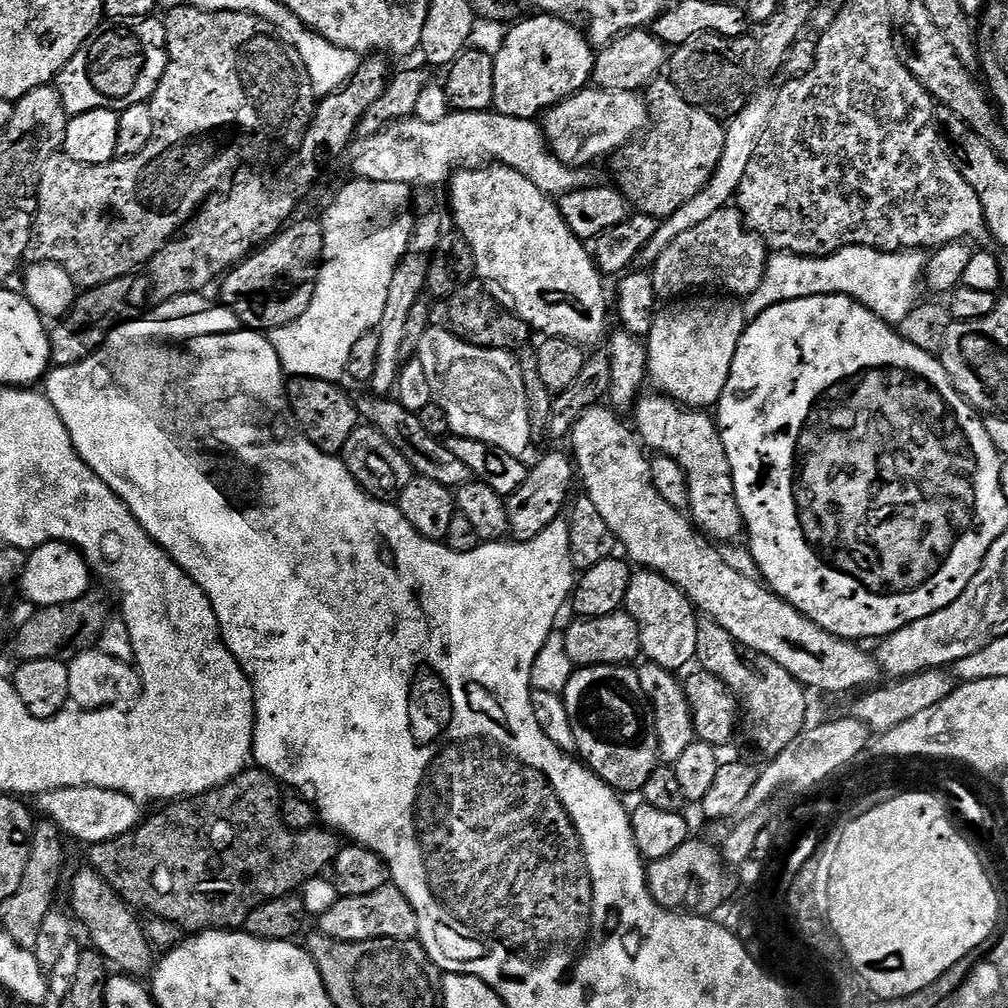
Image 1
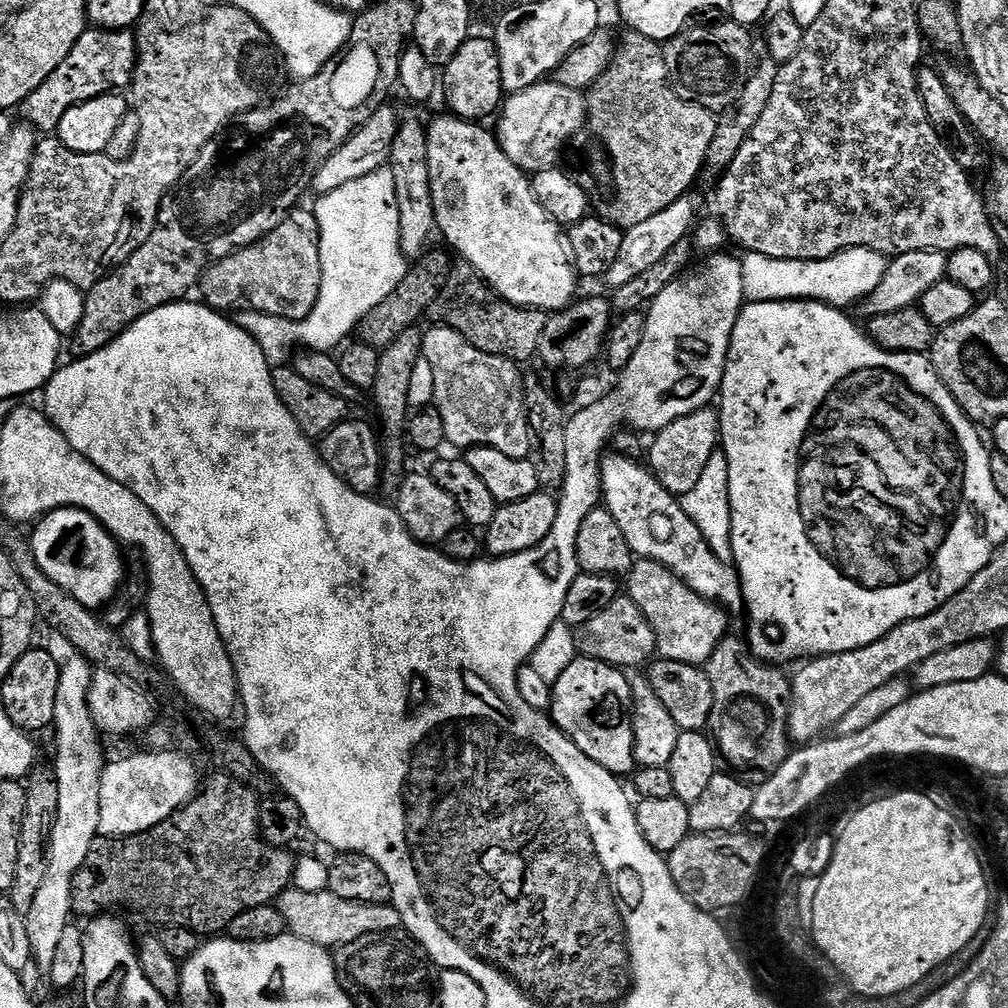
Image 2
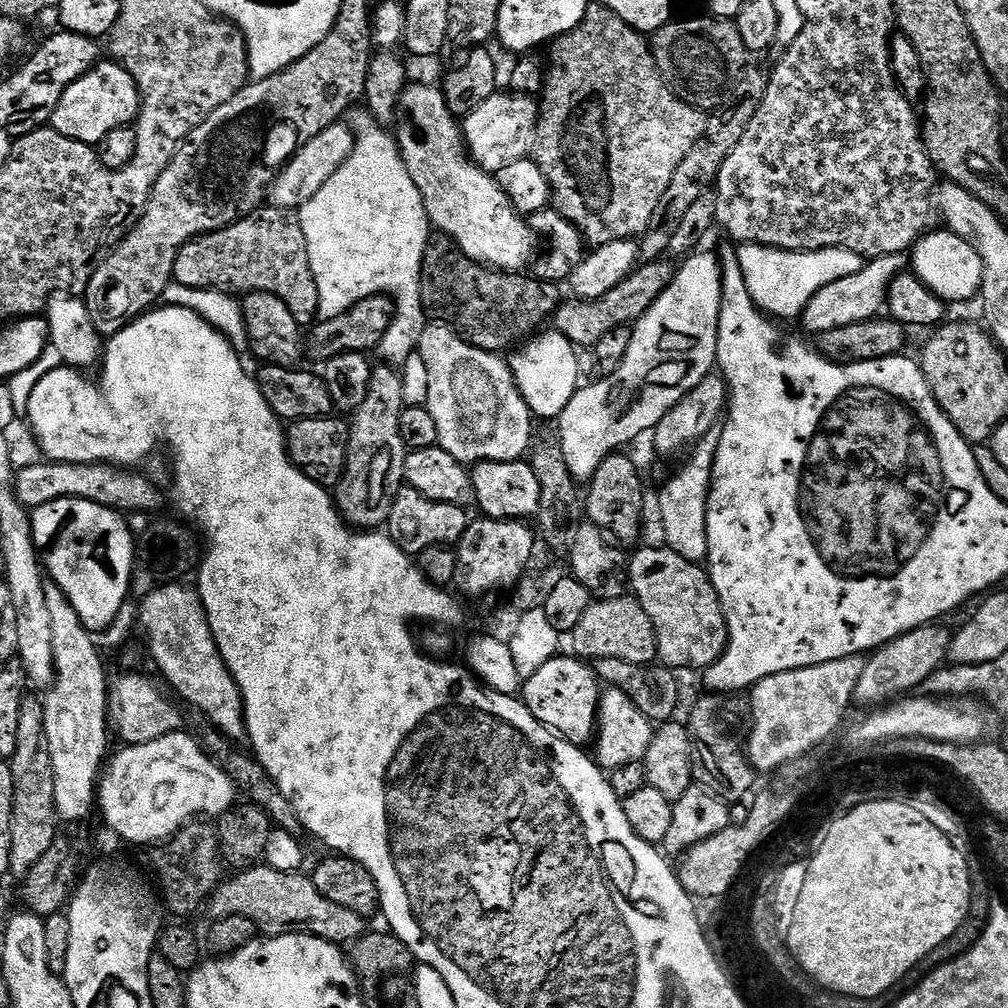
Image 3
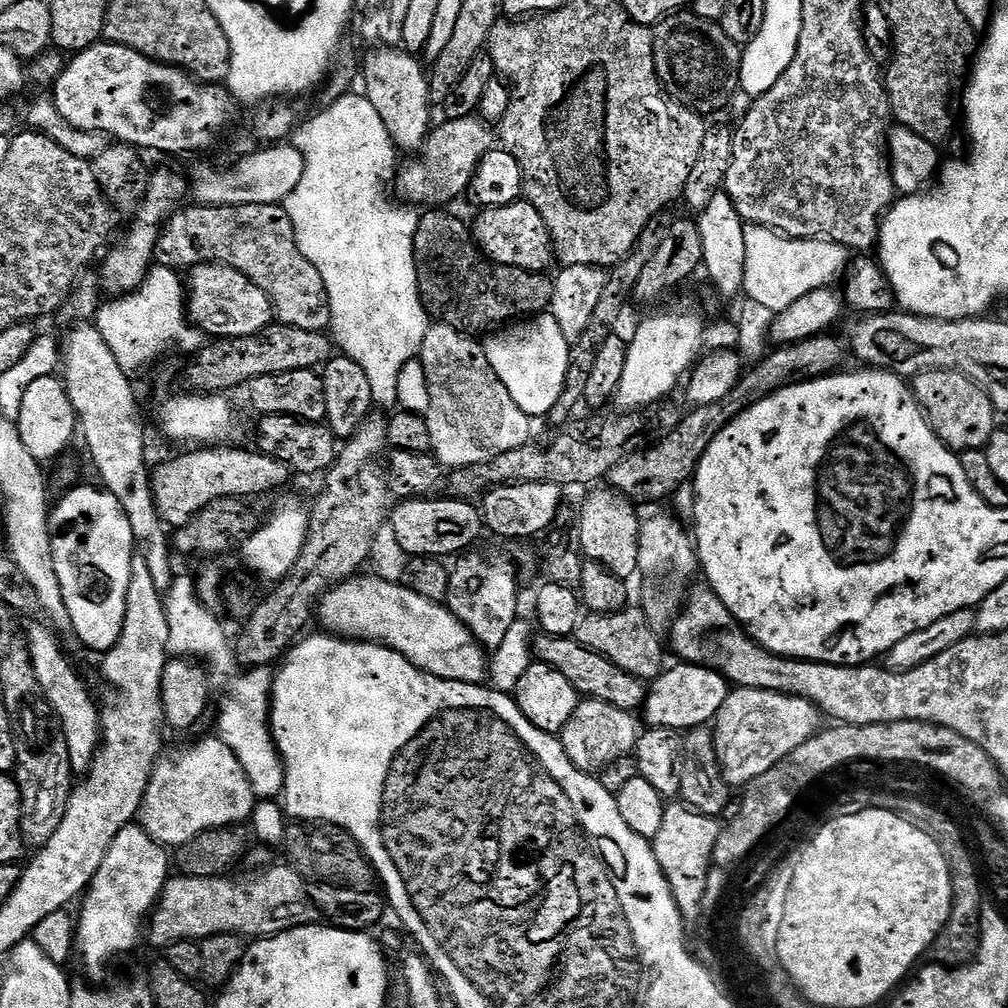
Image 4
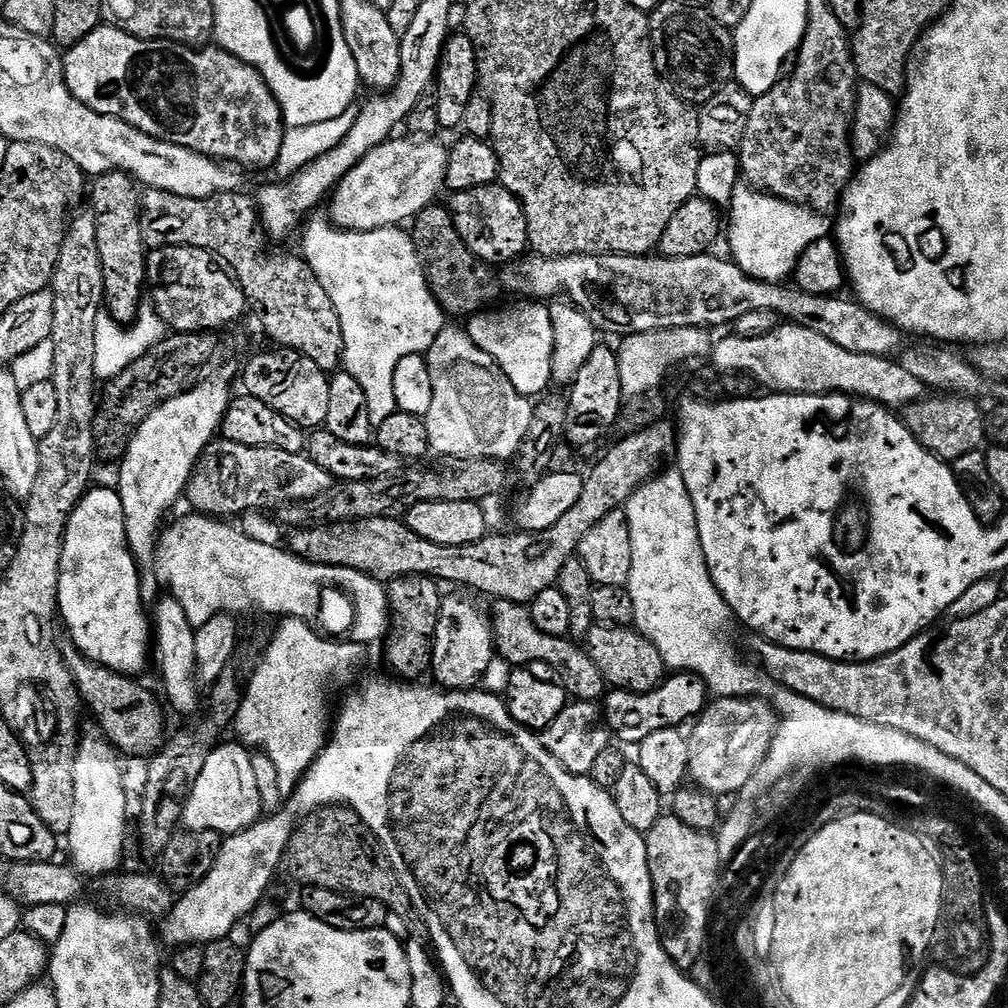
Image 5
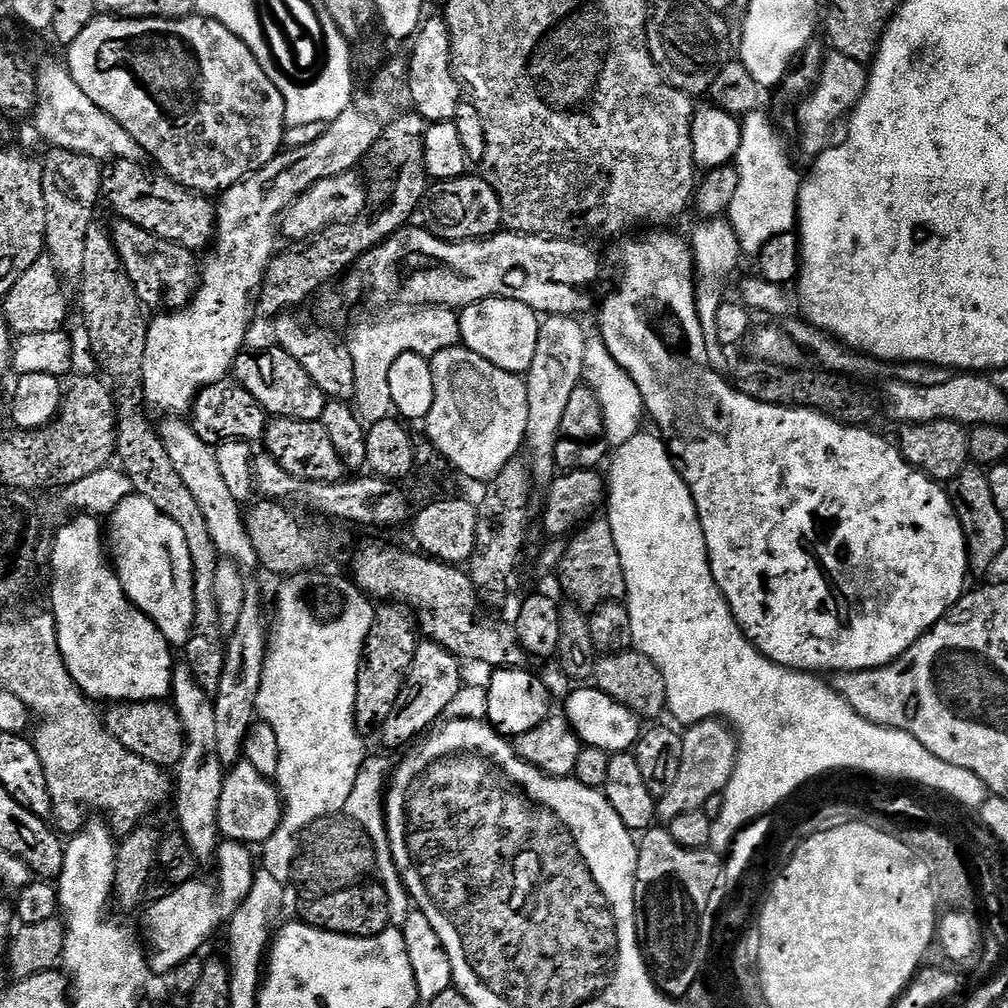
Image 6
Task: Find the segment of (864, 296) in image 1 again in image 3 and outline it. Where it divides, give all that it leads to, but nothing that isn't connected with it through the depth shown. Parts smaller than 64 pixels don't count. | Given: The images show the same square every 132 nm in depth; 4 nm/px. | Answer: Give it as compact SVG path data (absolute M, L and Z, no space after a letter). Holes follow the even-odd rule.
M745 244L739 249L740 265L744 271L744 285L761 312L772 318L797 317L804 307L830 282L858 274L866 263L865 257L845 248L823 248L817 252L787 252L781 248L767 248L764 244Z

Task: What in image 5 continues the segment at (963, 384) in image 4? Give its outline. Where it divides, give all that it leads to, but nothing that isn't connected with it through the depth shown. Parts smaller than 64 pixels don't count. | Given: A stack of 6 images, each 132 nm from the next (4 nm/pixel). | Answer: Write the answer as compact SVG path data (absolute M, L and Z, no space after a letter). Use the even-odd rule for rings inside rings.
M932 394L917 404L911 404L902 409L902 419L906 430L914 434L914 438L928 452L933 452L937 458L945 462L951 462L962 458L962 454L979 452L986 444L986 412L980 409L975 399L966 396L954 396L951 394Z

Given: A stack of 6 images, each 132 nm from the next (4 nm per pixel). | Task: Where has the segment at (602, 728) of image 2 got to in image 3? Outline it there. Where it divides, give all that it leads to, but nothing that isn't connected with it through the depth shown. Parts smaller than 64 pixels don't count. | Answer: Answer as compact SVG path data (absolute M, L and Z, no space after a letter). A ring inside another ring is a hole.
M557 654L522 684L524 705L545 728L563 736L571 744L584 746L596 731L596 714L600 707L602 685L593 669L585 661L571 654Z

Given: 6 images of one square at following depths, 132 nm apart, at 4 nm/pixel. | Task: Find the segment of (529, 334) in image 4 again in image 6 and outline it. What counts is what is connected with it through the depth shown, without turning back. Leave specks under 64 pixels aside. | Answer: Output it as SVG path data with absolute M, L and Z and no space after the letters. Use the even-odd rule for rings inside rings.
M495 296L466 306L459 313L459 319L463 347L486 358L486 362L494 362L494 366L502 370L527 374L534 362L534 350L538 350L541 317L534 309L522 302Z

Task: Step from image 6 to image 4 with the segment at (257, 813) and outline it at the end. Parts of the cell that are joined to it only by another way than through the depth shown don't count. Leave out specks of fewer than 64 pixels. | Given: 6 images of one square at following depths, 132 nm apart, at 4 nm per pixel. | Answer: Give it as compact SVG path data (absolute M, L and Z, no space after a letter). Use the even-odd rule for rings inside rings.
M200 740L189 752L167 756L156 761L138 813L139 823L160 844L179 846L206 830L240 826L251 817L258 797L252 793L238 758L223 740Z

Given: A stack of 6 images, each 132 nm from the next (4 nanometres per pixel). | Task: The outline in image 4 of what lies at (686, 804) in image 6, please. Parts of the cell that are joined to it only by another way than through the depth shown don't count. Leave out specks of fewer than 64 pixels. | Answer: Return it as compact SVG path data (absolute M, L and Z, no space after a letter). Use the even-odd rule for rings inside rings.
M733 687L731 691L729 696L727 693L723 697L720 712L716 715L714 735L720 769L733 786L746 786L754 778L766 774L766 770L798 750L798 746L816 735L821 727L821 709L807 696L762 688Z

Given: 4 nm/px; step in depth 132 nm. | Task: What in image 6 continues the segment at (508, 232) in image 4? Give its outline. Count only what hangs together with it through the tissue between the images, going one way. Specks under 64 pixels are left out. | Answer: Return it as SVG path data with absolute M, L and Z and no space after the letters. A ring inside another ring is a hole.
M465 174L453 180L441 180L427 197L428 212L441 240L487 240L501 231L504 223L502 202L494 194L494 186L483 175Z

